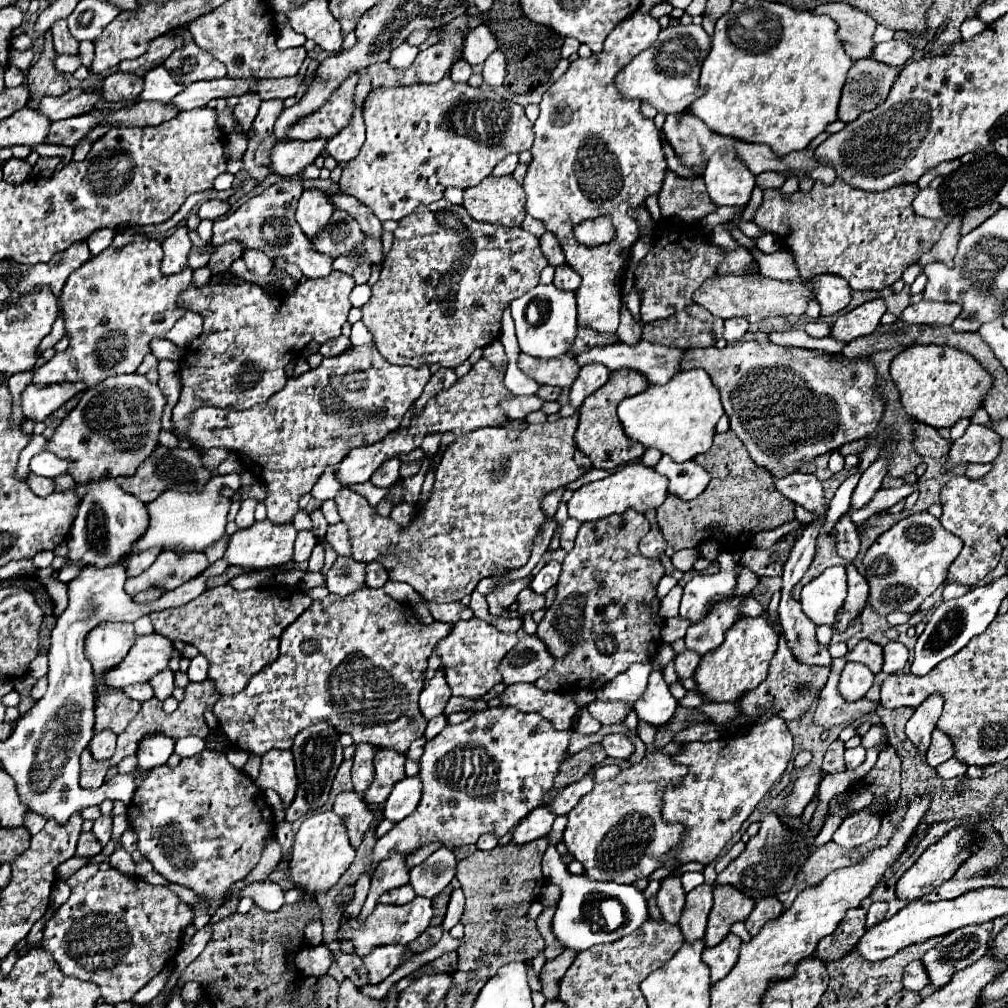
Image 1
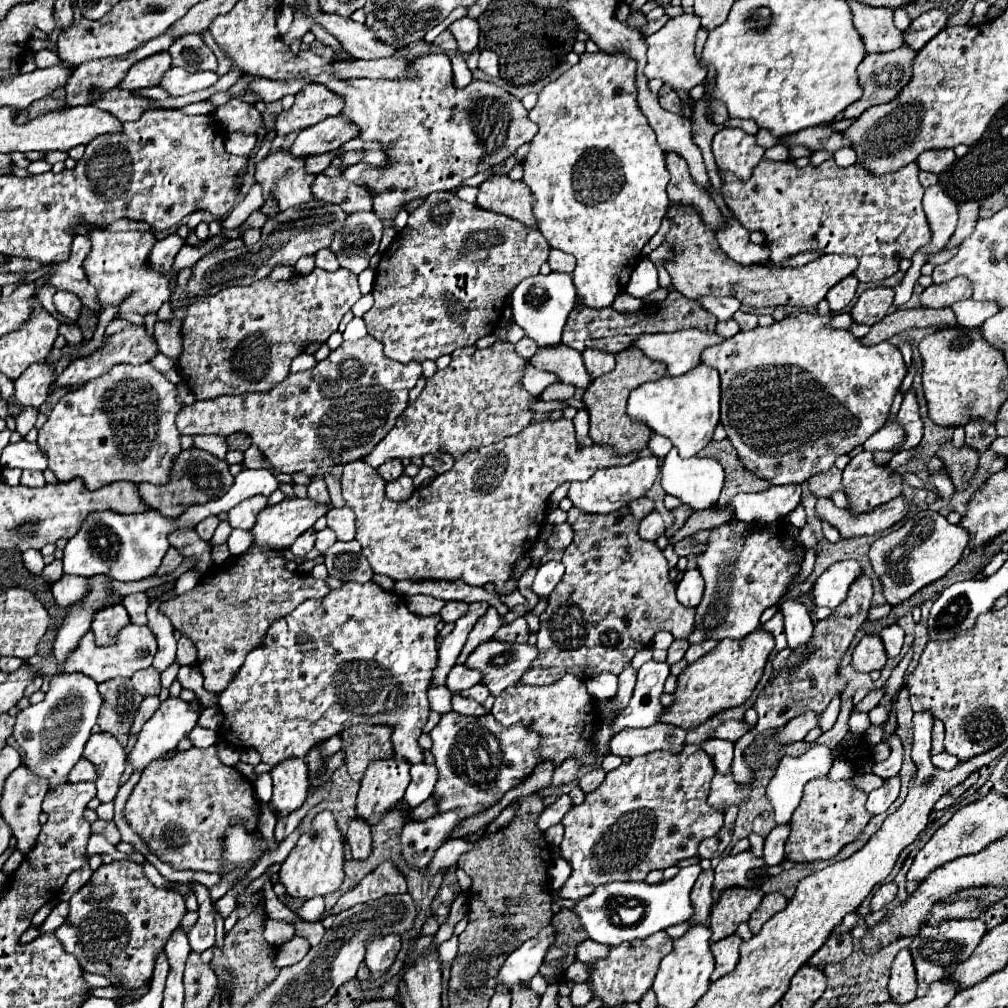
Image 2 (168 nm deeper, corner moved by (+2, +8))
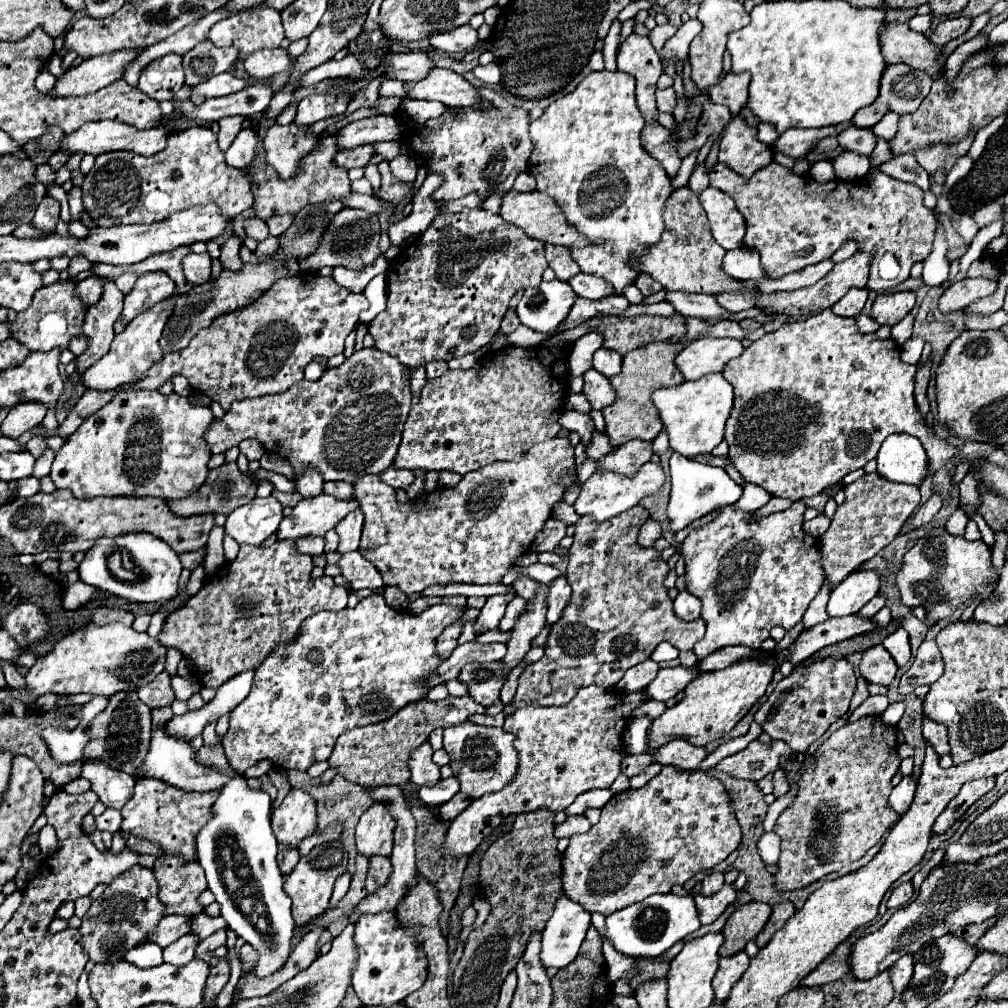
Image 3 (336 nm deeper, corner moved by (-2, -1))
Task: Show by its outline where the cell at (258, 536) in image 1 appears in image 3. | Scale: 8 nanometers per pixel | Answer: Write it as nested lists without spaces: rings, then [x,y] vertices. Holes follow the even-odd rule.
[[[328,494],[300,500],[290,516],[284,516],[276,536],[278,540],[300,540],[306,536],[324,536],[332,530],[348,512],[358,506],[356,500],[336,500]]]

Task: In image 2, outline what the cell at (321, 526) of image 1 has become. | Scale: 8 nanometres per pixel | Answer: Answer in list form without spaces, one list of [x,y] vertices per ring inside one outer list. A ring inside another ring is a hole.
[[[314,475],[310,485],[308,485],[308,497],[320,501],[320,503],[328,503],[330,497],[328,497],[328,489],[326,489],[326,483],[324,483],[324,477],[322,475]]]

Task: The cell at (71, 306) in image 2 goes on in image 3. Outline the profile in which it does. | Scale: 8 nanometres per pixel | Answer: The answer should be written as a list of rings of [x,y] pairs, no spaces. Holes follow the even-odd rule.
[[[90,276],[90,278],[82,280],[76,286],[76,294],[84,302],[84,306],[92,306],[94,302],[98,302],[98,298],[102,294],[102,284],[100,284],[98,276]]]

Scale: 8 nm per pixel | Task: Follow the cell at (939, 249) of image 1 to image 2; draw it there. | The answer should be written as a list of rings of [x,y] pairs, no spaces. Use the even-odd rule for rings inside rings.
[[[966,201],[960,207],[960,219],[958,219],[956,233],[952,235],[952,241],[946,247],[954,247],[954,245],[962,243],[974,231],[974,227],[978,223],[978,215],[980,215],[980,203],[978,201]]]

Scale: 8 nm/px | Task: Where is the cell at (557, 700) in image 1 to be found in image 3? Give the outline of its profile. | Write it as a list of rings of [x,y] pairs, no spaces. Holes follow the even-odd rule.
[[[586,686],[564,706],[516,708],[516,712],[506,716],[502,728],[516,736],[516,750],[520,752],[518,774],[500,792],[472,800],[470,806],[450,822],[442,842],[444,852],[454,858],[472,854],[508,814],[520,814],[542,806],[560,812],[586,790],[610,788],[620,774],[622,758],[628,754],[622,746],[622,732],[628,724],[630,712],[644,702],[644,690],[628,694],[618,688]]]

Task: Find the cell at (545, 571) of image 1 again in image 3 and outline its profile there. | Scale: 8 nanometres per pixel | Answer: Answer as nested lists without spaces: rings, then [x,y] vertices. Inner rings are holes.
[[[564,576],[554,578],[548,584],[548,624],[558,622],[564,606],[568,604],[568,598],[570,598],[570,584],[566,582],[566,578]]]

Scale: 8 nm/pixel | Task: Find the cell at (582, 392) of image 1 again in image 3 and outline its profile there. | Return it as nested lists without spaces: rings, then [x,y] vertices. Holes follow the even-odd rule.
[[[600,348],[596,350],[594,354],[594,370],[598,370],[600,374],[604,376],[616,376],[620,374],[620,368],[622,368],[622,356],[614,350],[606,350],[606,348]]]

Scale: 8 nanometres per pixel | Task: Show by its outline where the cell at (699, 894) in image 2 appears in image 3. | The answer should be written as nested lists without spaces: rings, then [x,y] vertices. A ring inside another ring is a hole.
[[[710,872],[704,880],[702,880],[702,896],[712,896],[714,892],[718,892],[724,886],[724,874],[722,872]]]

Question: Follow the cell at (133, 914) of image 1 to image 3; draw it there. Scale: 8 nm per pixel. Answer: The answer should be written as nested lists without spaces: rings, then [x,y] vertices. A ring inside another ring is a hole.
[[[134,866],[114,878],[112,884],[106,886],[104,894],[92,902],[90,910],[82,918],[82,926],[78,928],[80,944],[94,964],[120,962],[130,948],[136,948],[148,940],[148,934],[162,918],[164,904],[158,900],[158,882],[154,872],[144,866]]]

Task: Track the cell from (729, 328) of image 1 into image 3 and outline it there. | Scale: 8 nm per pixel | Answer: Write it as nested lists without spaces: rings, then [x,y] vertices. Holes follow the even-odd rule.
[[[666,292],[666,300],[676,308],[678,314],[686,318],[700,318],[700,320],[710,320],[710,318],[722,318],[728,316],[730,312],[724,310],[714,296],[708,294],[686,294],[686,292]]]

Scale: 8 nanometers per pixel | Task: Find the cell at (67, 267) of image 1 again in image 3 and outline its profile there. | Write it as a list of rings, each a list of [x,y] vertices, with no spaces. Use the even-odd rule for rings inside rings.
[[[102,280],[102,286],[104,286],[102,298],[86,312],[83,334],[90,338],[90,346],[86,348],[84,354],[78,356],[78,366],[76,366],[78,372],[84,372],[88,366],[92,366],[110,350],[114,338],[112,326],[122,312],[124,294],[110,280]]]

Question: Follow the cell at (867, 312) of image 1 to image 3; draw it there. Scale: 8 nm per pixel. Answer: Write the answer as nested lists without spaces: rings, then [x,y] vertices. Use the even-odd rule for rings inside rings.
[[[888,292],[888,294],[878,294],[874,304],[872,304],[872,312],[870,316],[880,324],[888,324],[894,326],[896,322],[900,322],[914,306],[916,296],[912,292]]]

